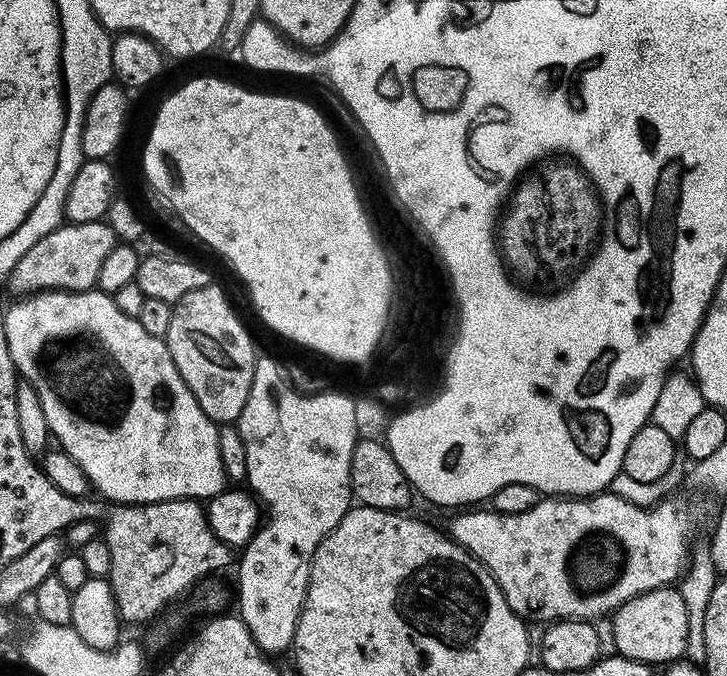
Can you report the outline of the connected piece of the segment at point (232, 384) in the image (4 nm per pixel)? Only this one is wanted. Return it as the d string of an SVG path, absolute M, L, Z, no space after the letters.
M216 282L190 290L186 298L172 305L166 343L178 374L204 413L218 426L236 424L242 414L242 406L246 406L246 398L250 398L258 351L252 345L251 334L236 317L227 294Z

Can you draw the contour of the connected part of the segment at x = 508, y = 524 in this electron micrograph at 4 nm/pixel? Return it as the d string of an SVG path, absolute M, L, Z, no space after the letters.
M597 494L579 498L541 498L534 506L534 510L526 510L526 514L502 514L491 510L485 510L485 512L476 512L480 510L461 511L456 514L461 514L461 516L453 518L452 525L446 528L446 532L447 535L451 536L453 542L458 546L462 546L474 559L488 567L489 574L494 578L494 582L498 582L510 610L517 612L525 621L587 620L595 622L615 612L630 598L641 596L655 588L675 585L680 577L684 575L684 569L690 563L688 543L692 540L692 514L688 510L686 501L674 499L665 498L652 507L643 508L624 501L620 496L611 494Z

